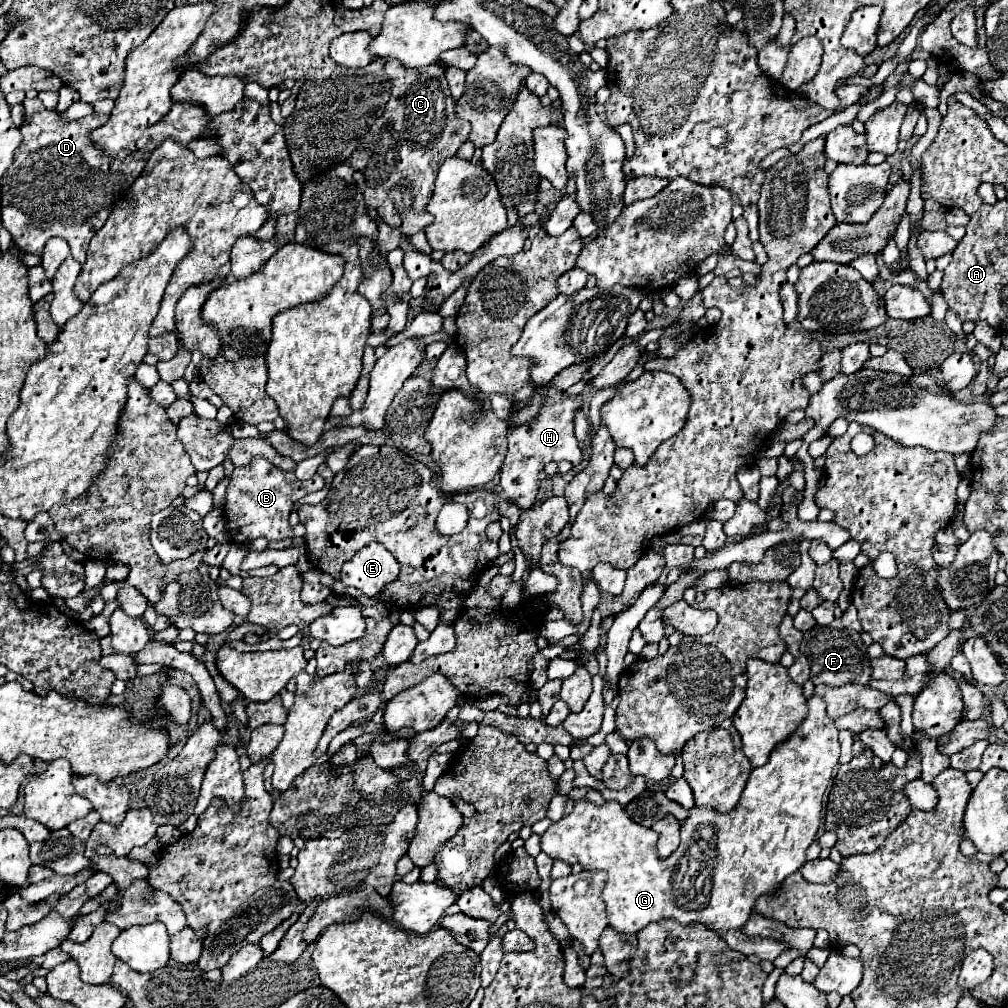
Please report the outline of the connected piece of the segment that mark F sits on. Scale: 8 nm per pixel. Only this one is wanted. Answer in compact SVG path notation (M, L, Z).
M834 619L830 625L826 627L812 627L810 631L804 633L800 651L806 655L806 659L810 659L812 665L812 683L820 685L846 685L846 683L862 683L868 685L870 681L870 657L868 657L868 649L860 639L860 633L850 631L842 625L840 619Z

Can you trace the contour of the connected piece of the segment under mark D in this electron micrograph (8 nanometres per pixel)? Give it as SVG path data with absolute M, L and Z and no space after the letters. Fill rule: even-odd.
M24 99L24 105L26 121L20 127L22 143L16 149L14 163L2 179L2 225L10 231L14 245L24 253L42 255L42 247L50 237L62 237L68 241L72 257L84 263L90 239L106 223L110 207L116 205L114 199L120 199L130 183L134 183L144 163L138 159L134 161L132 155L128 159L114 159L110 155L104 155L102 149L88 139L94 129L102 127L102 123L108 121L108 115L104 113L92 113L76 121L62 121L58 111L46 109L40 99Z

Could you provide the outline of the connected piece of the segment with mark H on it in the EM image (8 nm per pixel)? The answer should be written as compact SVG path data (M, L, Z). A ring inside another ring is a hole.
M552 387L548 389L546 401L534 419L516 427L508 427L508 455L500 471L500 485L506 497L522 511L530 509L536 501L536 493L540 489L538 473L546 463L570 461L572 465L580 465L584 461L584 453L574 437L574 415L578 409L582 409L582 395L564 395L564 391Z

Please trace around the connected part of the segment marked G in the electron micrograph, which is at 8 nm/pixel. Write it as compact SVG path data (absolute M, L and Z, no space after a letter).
M814 695L808 699L808 709L808 717L798 731L774 749L766 765L752 769L736 807L730 813L716 817L716 833L686 833L684 825L682 843L670 859L658 857L658 835L628 819L624 809L614 801L604 803L602 807L588 801L576 801L574 811L552 823L542 835L544 853L566 863L580 863L586 871L608 873L608 883L602 893L602 899L606 899L608 923L626 937L636 935L648 923L658 923L662 919L674 919L682 925L702 923L714 931L742 929L754 911L756 899L760 895L776 895L782 881L806 863L806 849L816 839L822 821L822 797L838 763L840 743L838 729L834 719L826 715L822 697Z

